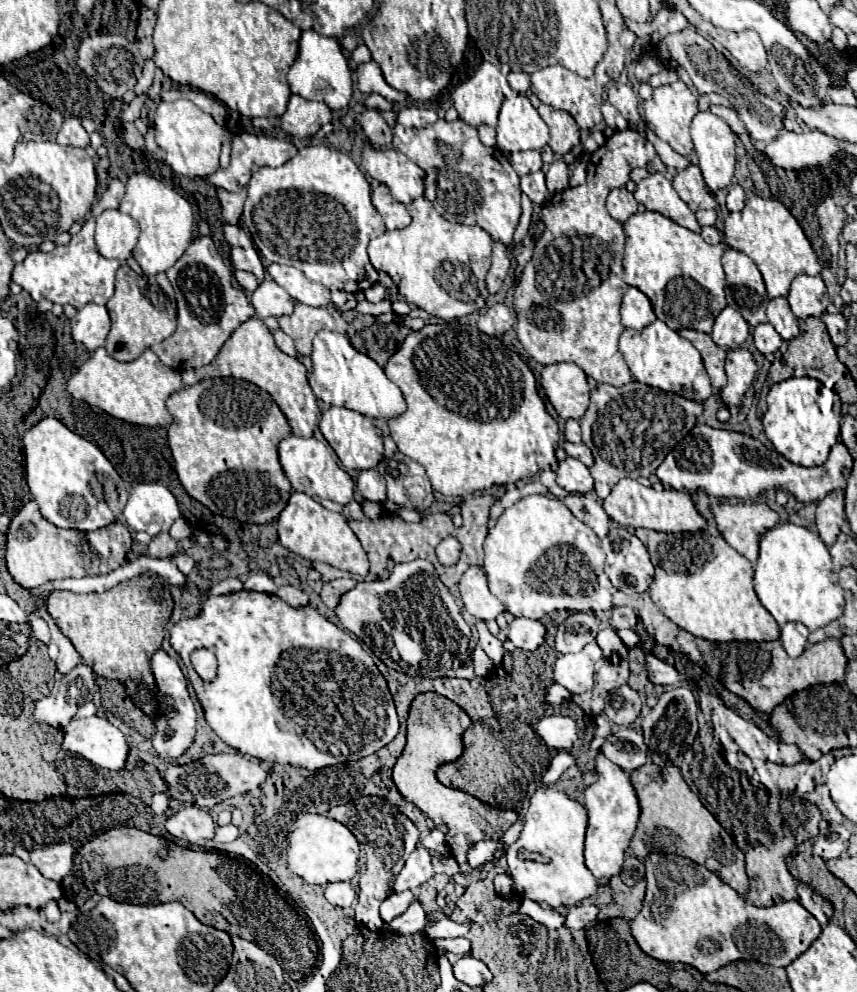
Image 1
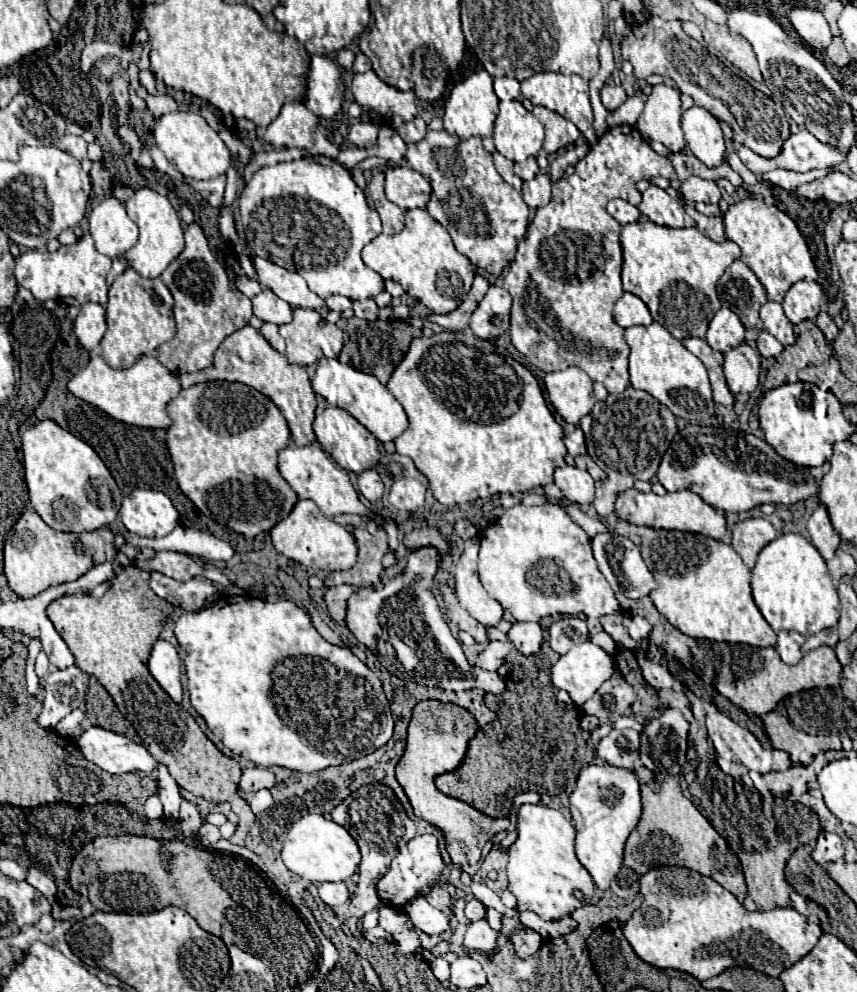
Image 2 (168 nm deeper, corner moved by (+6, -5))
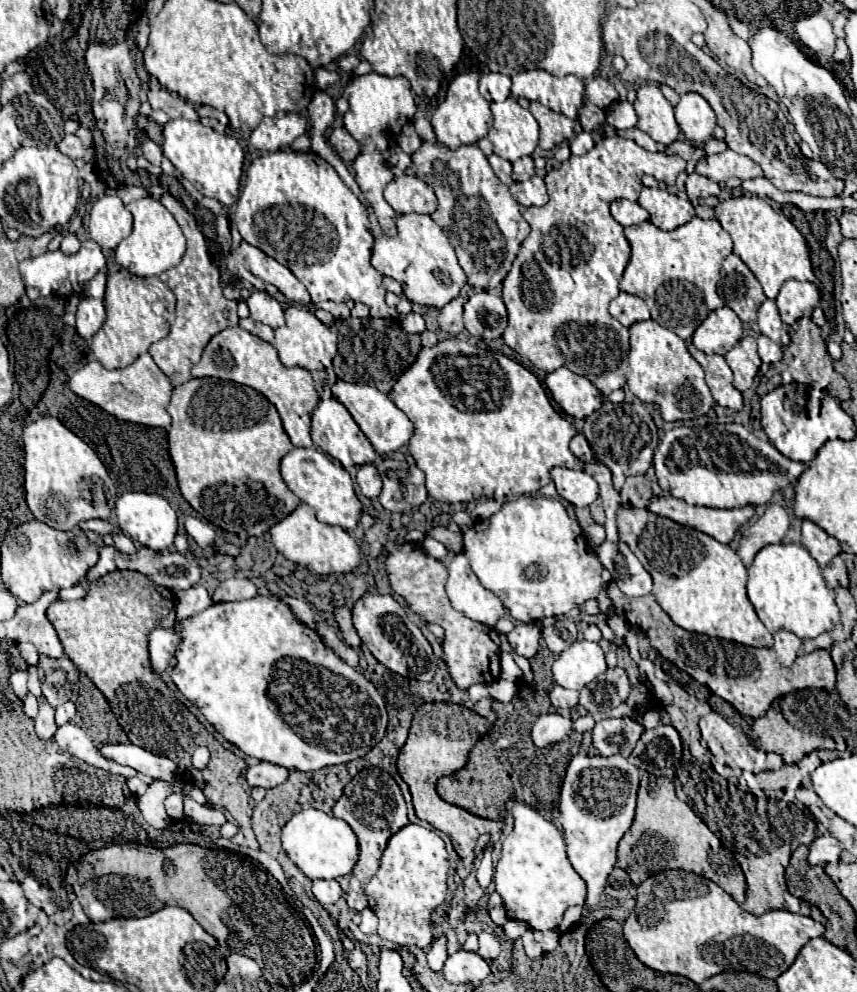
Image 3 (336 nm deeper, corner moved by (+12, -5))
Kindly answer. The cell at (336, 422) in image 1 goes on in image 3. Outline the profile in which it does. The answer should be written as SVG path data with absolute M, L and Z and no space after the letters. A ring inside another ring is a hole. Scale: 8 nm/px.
M334 396L322 398L318 402L318 406L312 414L312 440L320 450L324 450L332 458L340 460L344 468L362 466L362 464L378 464L380 462L380 456L376 454L372 444L368 442L368 438L362 434L362 430L358 428L358 424L354 422L350 412L346 410L346 406Z

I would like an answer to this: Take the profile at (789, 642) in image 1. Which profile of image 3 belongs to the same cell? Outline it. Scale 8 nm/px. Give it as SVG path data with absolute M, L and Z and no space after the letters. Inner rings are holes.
M778 630L774 634L774 650L776 650L778 662L782 666L792 666L794 664L796 656L800 652L800 646L802 646L802 640L788 630Z

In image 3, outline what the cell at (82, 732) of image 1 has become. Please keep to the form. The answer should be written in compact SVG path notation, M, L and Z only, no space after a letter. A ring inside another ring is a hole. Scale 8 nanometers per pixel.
M104 744L100 748L100 754L118 764L130 766L136 772L146 774L150 778L160 778L160 780L176 778L176 764L170 758L156 756L134 744Z

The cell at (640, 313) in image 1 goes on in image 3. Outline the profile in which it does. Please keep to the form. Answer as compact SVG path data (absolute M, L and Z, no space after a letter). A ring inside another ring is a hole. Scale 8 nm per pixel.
M620 292L610 302L610 314L616 320L620 320L624 326L632 326L634 322L650 318L650 310L648 310L646 302L638 296L632 296L632 294L626 294L626 292Z

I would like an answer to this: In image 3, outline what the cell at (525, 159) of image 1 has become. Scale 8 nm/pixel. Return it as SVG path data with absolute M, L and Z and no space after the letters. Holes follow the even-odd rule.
M524 156L512 164L512 178L516 182L529 180L536 174L534 161L530 156Z

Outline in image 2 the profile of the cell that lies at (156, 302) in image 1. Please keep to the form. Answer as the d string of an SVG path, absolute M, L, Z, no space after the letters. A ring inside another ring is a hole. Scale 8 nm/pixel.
M126 268L108 292L106 306L108 330L100 342L102 358L112 368L130 368L140 356L154 352L160 344L168 342L176 334L176 324L172 316L172 298L168 290L156 288L154 280L142 278L136 270Z

